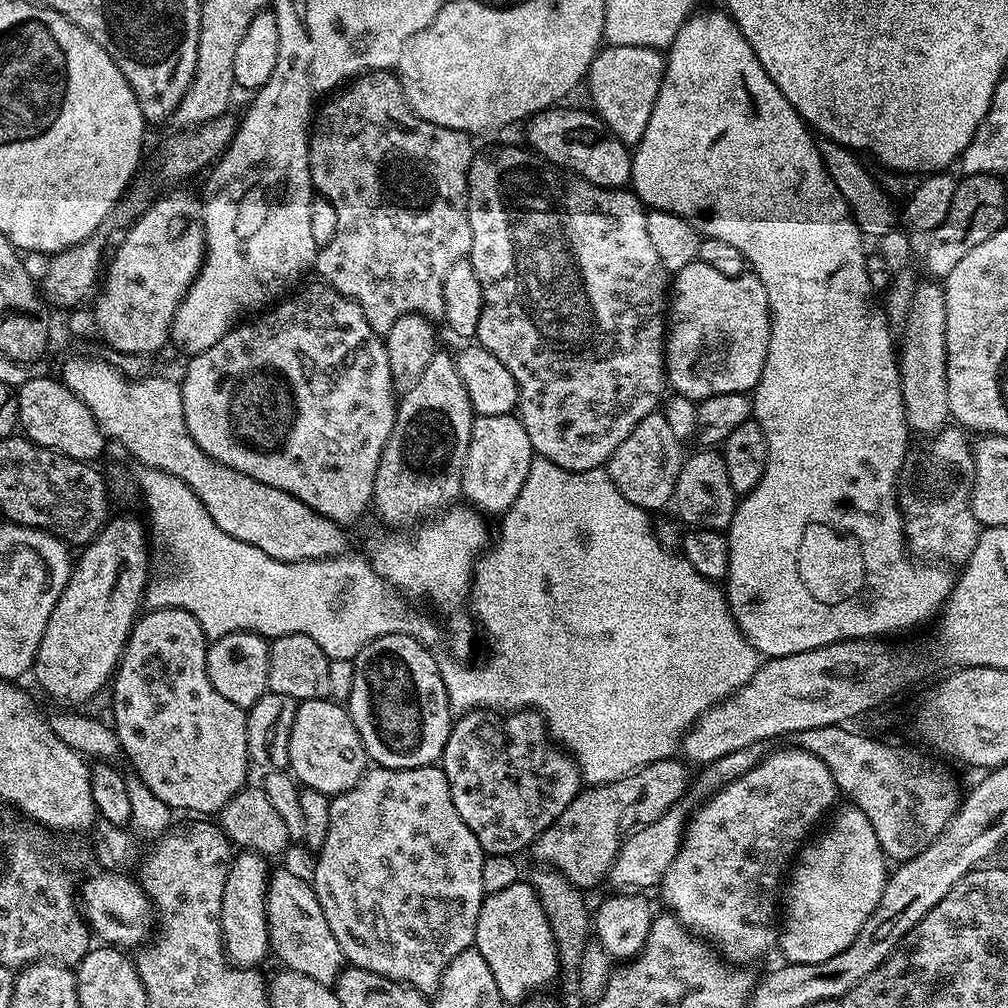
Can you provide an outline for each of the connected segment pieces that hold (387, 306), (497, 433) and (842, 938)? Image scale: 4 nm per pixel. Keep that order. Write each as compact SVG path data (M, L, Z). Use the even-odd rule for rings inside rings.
M388 70L365 72L355 77L351 82L345 83L319 109L308 141L308 169L312 175L313 189L334 206L334 211L337 214L337 229L334 232L334 236L330 238L330 242L326 242L317 251L314 272L320 275L317 277L327 284L329 288L353 300L362 310L366 322L370 322L370 326L376 332L381 334L388 332L390 326L394 326L394 322L398 322L398 318L402 318L406 314L425 316L427 320L433 322L443 321L442 282L446 280L446 273L450 271L450 266L454 266L454 262L465 259L470 250L468 171L474 155L472 140L473 137L467 132L450 130L446 126L431 124L422 119L418 113L412 111L412 108L404 98L399 79Z
M515 415L476 416L470 430L470 446L466 446L466 462L462 466L463 499L481 513L499 517L508 511L514 498L518 498L533 459L530 434L526 434Z
M847 807L831 817L832 825L816 841L813 839L801 847L798 859L791 865L792 881L789 884L787 881L782 892L782 927L778 932L778 952L784 955L787 963L821 964L826 958L834 958L834 954L842 954L878 906L878 898L882 898L890 872L887 867L884 869L886 857L878 842L878 834L874 834L870 818L866 818L860 808Z

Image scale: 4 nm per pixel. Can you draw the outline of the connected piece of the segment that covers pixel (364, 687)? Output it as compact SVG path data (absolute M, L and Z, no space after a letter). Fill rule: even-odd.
M402 632L386 634L371 640L355 658L354 690L350 690L346 707L373 765L381 768L427 768L443 757L454 713L448 705L440 664L424 646L421 641Z

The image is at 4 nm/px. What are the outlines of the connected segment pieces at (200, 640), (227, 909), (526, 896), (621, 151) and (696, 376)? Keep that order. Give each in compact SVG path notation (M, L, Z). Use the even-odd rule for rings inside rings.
M154 608L145 611L143 615L137 619L136 623L132 625L132 633L128 636L128 643L124 646L124 655L120 657L120 662L116 668L114 675L110 680L110 689L112 688L112 720L114 725L116 736L120 741L119 751L125 756L128 755L128 760L132 763L132 768L137 772L135 774L138 777L140 783L147 786L154 795L157 796L162 802L169 805L173 810L179 810L179 808L185 808L188 812L212 812L212 814L219 813L222 806L226 806L226 802L230 802L230 798L234 798L234 794L238 794L241 789L245 787L246 781L244 779L248 776L248 767L250 767L250 761L248 758L248 743L246 742L246 726L248 725L248 718L245 709L234 706L234 702L226 702L226 698L222 698L222 694L218 694L218 690L214 690L214 686L210 686L210 678L206 674L206 654L208 653L209 641L206 639L202 626L198 626L198 622L194 617L186 610L181 608Z
M241 851L241 856L231 861L228 877L222 890L222 914L220 925L224 931L224 954L229 962L237 968L253 968L260 966L270 952L268 942L268 882L270 879L269 861L264 856L254 851Z
M531 883L508 884L497 892L489 891L485 895L478 914L474 946L482 954L482 958L486 958L486 966L490 966L490 974L494 974L494 982L498 982L498 990L505 1005L512 1006L519 1000L527 1001L535 993L532 992L535 988L544 988L551 980L557 979L560 959L556 953L556 939L552 937L550 922L546 922L546 914L538 902Z
M553 106L538 112L535 116L528 117L527 147L542 160L555 164L557 168L573 175L588 180L599 188L624 188L632 178L632 152L629 145L623 144L613 132L608 131L604 121L591 111L583 112L580 108L564 108L565 106Z
M699 262L675 273L664 341L671 391L693 402L718 394L751 393L766 362L769 319L766 290L755 274L727 277L714 266Z

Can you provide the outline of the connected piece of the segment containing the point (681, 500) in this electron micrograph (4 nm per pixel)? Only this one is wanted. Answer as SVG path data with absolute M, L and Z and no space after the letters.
M696 451L700 452L694 453L689 460L687 457L680 466L680 473L672 491L672 504L677 512L675 515L685 525L688 523L688 526L693 529L727 529L728 523L730 523L736 513L738 494L734 490L734 486L730 486L730 474L726 474L726 462L719 451Z

